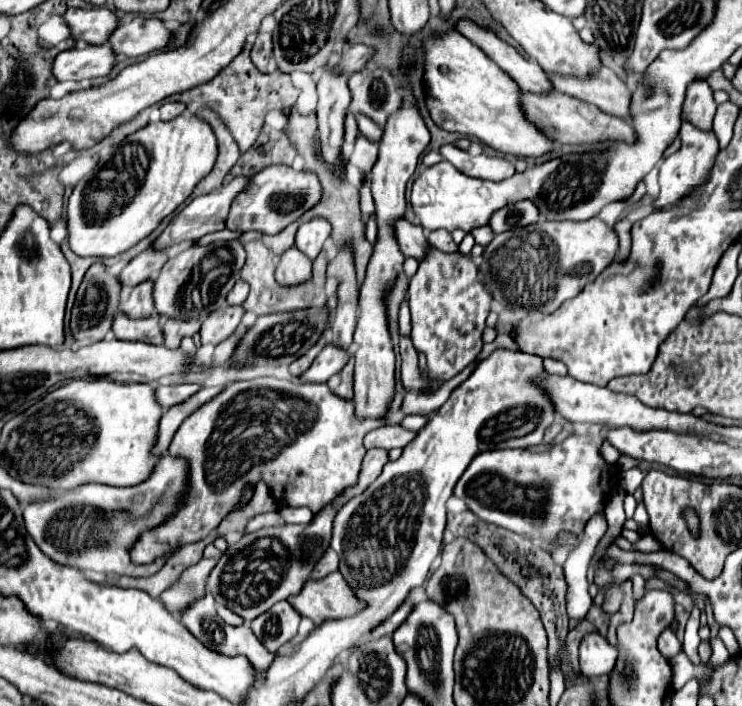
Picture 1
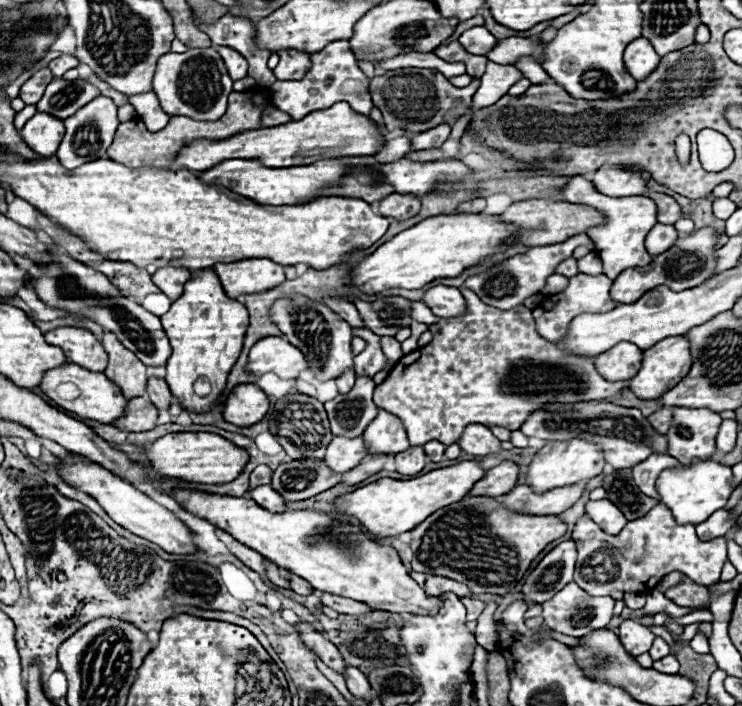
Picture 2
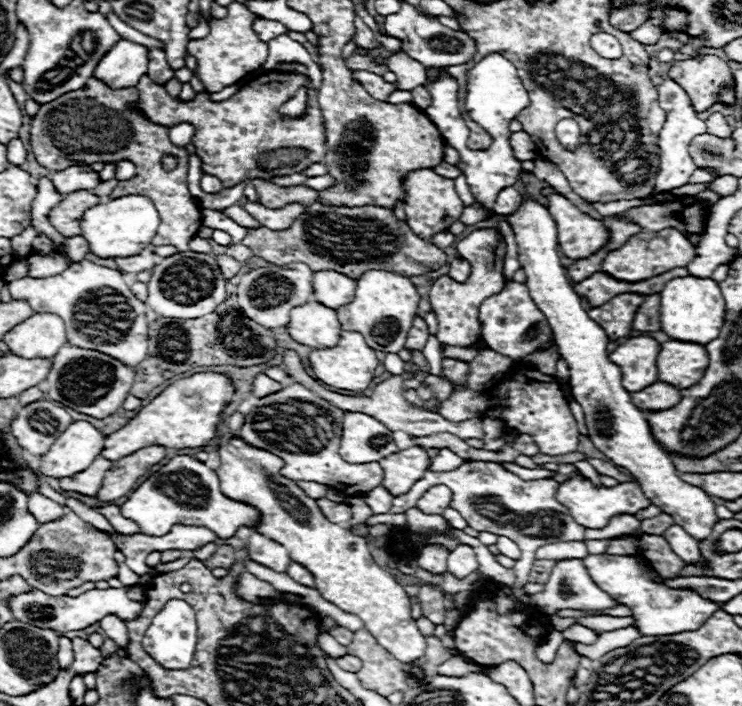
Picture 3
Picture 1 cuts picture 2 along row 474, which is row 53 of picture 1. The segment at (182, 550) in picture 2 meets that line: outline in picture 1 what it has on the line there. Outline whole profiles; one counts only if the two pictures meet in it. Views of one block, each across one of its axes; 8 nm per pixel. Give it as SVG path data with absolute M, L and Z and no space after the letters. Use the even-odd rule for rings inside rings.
M110 44L102 46L86 46L82 50L72 48L56 56L54 60L54 76L58 80L84 80L84 78L98 78L98 76L108 76L116 64L116 54Z

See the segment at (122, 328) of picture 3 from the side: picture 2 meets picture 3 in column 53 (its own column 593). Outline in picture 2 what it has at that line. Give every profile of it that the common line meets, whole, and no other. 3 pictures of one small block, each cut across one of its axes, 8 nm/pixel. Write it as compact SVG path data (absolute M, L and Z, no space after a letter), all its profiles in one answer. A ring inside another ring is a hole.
M578 274L574 278L570 278L570 284L566 286L566 290L550 296L544 300L542 306L538 306L536 310L544 310L544 314L534 314L534 320L536 320L536 328L538 328L538 334L550 342L556 342L560 338L564 338L566 330L568 330L568 324L574 316L578 314L584 314L584 312L608 312L610 308L616 308L618 304L614 304L610 300L610 286L612 286L612 280L606 278L604 274L602 276L588 276L588 274Z

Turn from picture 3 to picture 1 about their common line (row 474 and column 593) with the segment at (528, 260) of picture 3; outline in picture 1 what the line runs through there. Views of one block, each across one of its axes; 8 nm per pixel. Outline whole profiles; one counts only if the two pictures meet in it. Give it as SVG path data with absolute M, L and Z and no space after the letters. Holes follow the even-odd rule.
M592 632L584 636L580 644L580 672L586 678L598 678L610 672L616 664L618 650L608 644L606 638Z

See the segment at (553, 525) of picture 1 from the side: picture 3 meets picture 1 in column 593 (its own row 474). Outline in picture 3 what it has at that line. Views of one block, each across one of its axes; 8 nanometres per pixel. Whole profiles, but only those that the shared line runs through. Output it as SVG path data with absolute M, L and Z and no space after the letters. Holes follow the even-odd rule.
M466 460L460 468L452 472L426 472L422 480L418 480L408 494L396 496L392 500L390 514L400 514L416 506L416 500L428 492L428 488L444 484L452 490L452 508L460 512L460 516L466 520L470 528L476 532L486 530L492 532L498 538L498 550L500 554L508 556L515 561L511 568L516 578L516 584L512 586L516 596L522 596L524 592L520 586L528 582L530 568L536 558L552 558L552 560L564 560L564 558L586 558L586 544L584 544L584 532L586 528L576 524L568 512L566 506L562 506L554 496L558 490L558 482L552 478L544 480L522 480L520 476L508 472L496 462L480 462L480 460ZM508 536L508 538L506 538ZM512 540L514 542L512 542ZM578 540L578 542L574 542ZM560 542L560 544L554 544ZM546 544L546 546L544 546ZM554 544L554 546L552 546ZM520 546L520 548L518 548ZM542 546L542 548L540 548ZM538 548L538 550L536 550ZM520 550L522 550L520 557ZM536 552L536 558L534 558ZM520 558L520 559L518 559ZM518 562L518 563L517 563Z

